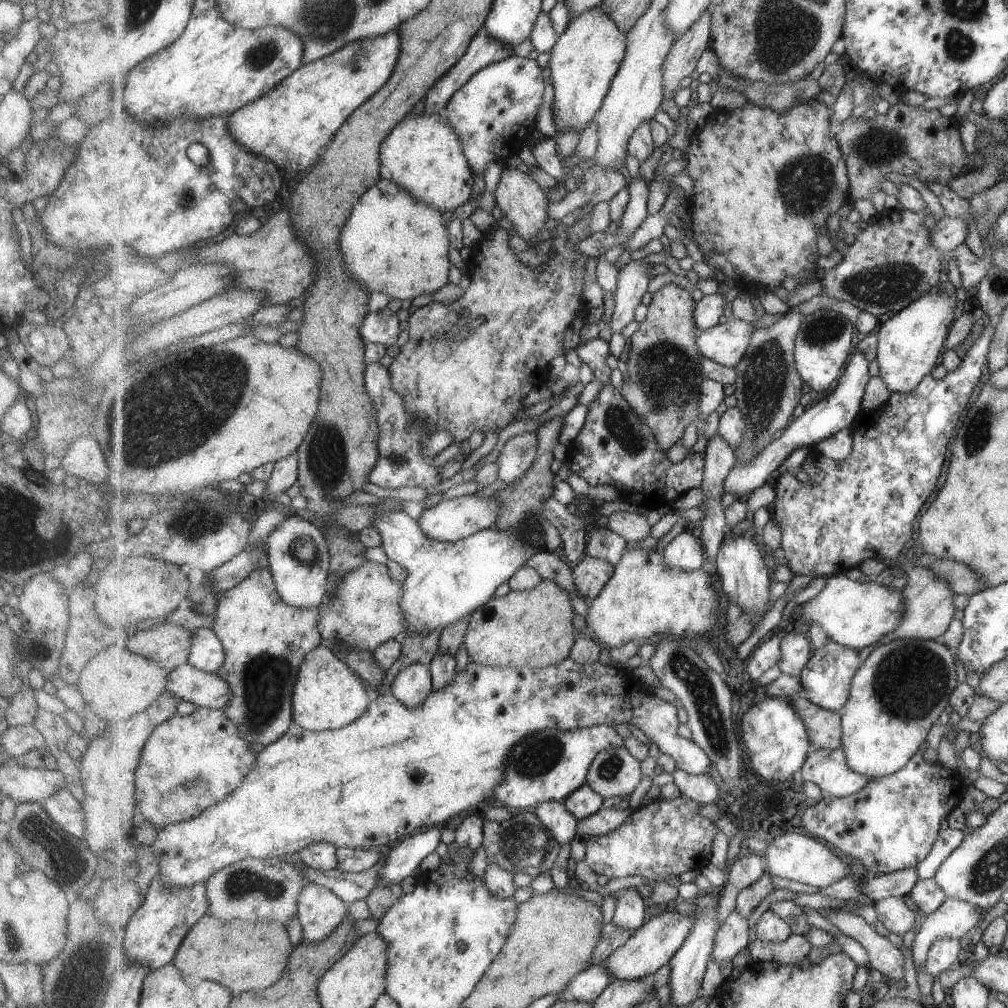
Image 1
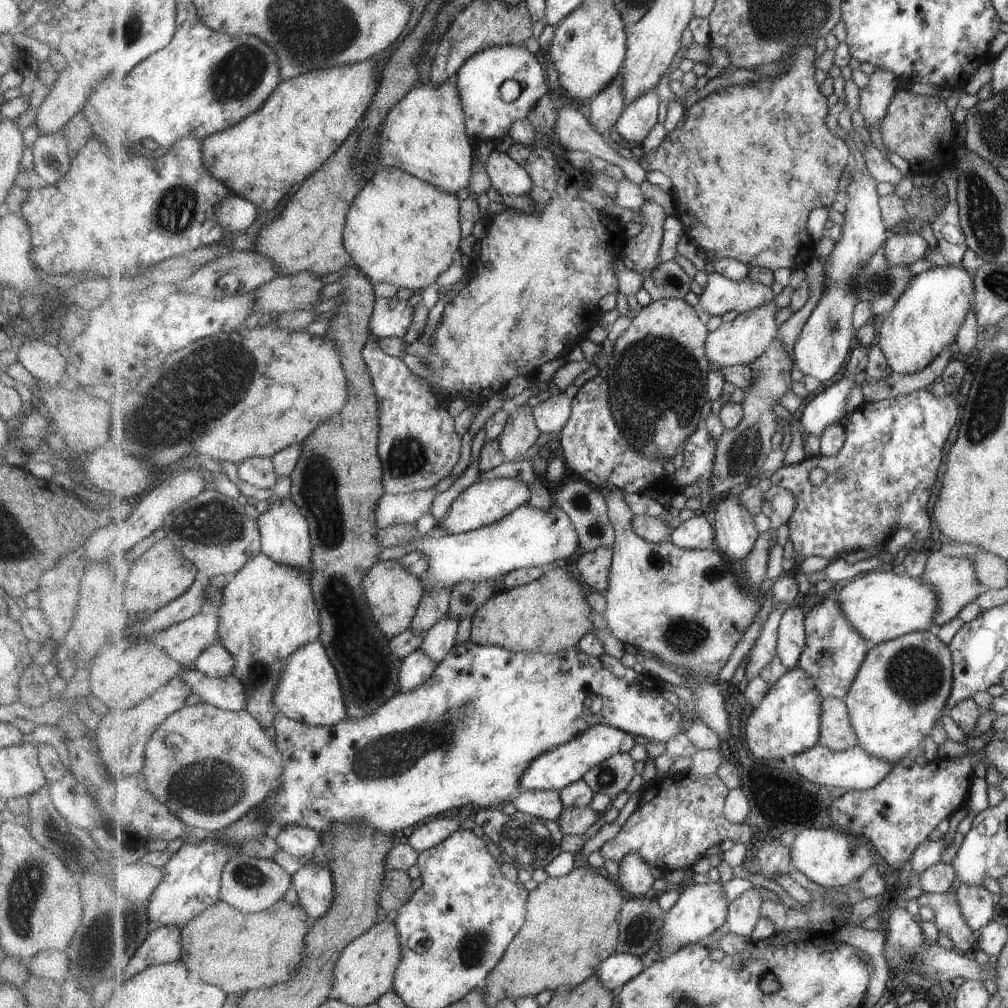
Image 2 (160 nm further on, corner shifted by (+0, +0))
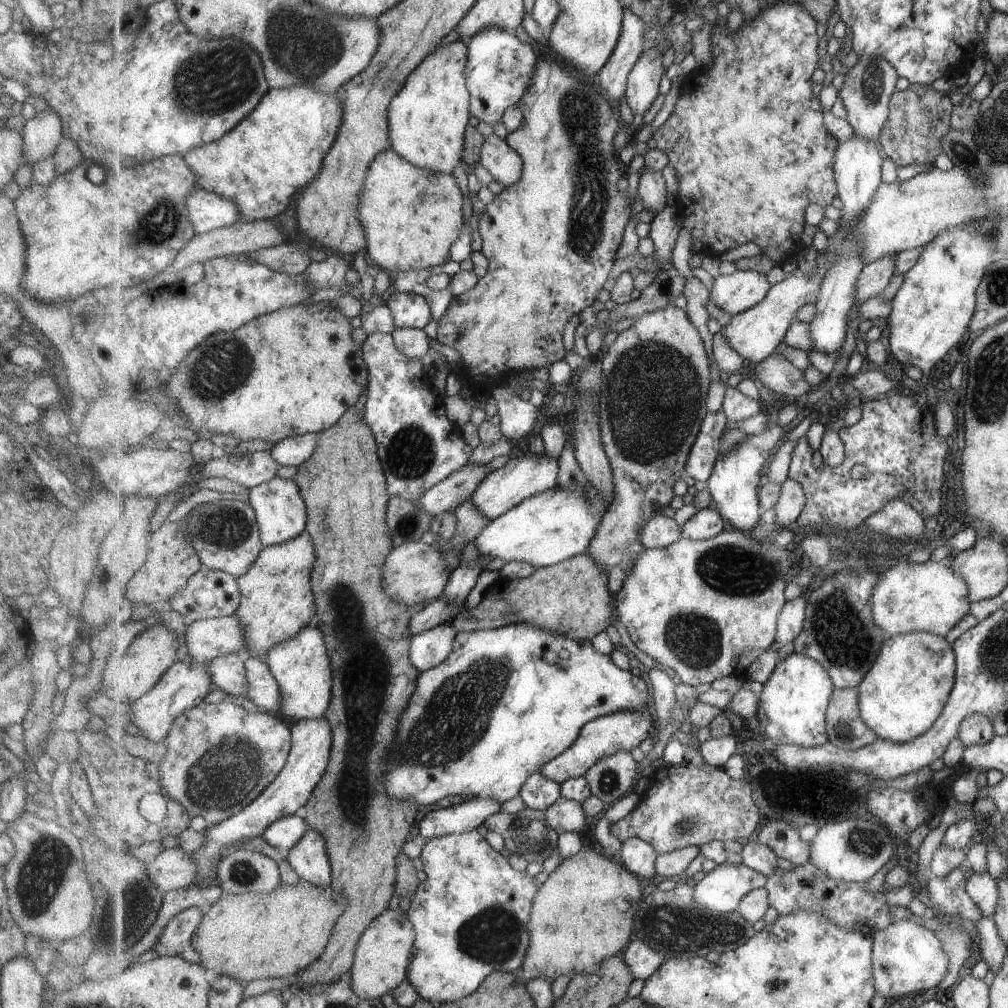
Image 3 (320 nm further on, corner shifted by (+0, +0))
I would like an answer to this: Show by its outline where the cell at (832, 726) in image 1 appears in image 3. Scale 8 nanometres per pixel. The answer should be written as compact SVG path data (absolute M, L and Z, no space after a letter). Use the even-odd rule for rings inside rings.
M857 687L835 689L828 709L828 731L830 742L848 751L865 748L881 739L863 718Z

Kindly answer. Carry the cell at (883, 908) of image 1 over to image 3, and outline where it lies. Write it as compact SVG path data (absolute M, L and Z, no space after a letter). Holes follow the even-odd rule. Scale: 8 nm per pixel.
M897 920L889 928L874 935L873 959L876 991L887 1000L937 988L950 965L949 955L941 939L932 930L908 920Z

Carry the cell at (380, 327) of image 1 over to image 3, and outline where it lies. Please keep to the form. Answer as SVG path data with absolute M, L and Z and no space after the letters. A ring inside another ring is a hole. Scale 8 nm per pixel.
M395 292L388 298L398 328L422 329L431 322L431 308L427 298L415 293Z

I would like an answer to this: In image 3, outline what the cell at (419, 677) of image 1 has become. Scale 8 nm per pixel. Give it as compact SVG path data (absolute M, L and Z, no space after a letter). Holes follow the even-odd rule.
M443 623L413 636L410 659L415 668L422 673L445 662L454 649L458 634L453 623Z

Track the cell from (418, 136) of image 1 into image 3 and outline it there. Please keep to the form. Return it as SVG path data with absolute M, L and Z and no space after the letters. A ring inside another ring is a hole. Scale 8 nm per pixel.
M457 40L439 47L407 77L399 94L390 102L392 147L415 166L451 173L465 160L466 130L472 115L466 71L469 62L469 41Z

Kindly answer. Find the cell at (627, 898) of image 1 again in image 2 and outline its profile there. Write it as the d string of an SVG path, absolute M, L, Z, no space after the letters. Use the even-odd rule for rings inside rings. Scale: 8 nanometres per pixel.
M632 852L620 862L616 881L627 896L645 897L652 894L658 873L638 852Z

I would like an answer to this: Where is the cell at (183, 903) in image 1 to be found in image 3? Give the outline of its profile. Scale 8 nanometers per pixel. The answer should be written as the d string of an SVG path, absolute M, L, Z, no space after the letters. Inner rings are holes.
M327 717L290 721L290 726L292 749L286 768L245 810L209 828L205 846L193 855L200 866L198 880L193 885L199 881L212 883L219 875L218 868L221 859L225 859L231 853L230 848L233 845L254 839L259 835L262 836L271 824L280 818L295 814L301 806L306 806L310 798L314 796L315 789L326 776L326 770L330 766L331 746L333 746L332 726Z

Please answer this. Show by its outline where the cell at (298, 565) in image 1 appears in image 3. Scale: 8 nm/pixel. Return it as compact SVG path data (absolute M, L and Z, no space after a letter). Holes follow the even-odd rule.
M275 477L269 482L252 488L247 498L256 512L264 546L276 545L295 538L307 528L308 508L306 499L302 497L302 490L294 478L283 479Z

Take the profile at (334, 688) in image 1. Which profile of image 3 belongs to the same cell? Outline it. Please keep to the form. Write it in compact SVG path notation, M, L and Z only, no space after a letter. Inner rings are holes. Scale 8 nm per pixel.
M314 621L300 633L271 647L265 659L278 680L282 692L281 716L288 721L326 717L334 688L334 670L326 643L326 634Z

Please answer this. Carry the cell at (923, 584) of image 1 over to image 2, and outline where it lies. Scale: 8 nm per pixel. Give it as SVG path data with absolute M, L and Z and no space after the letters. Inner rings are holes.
M935 551L929 555L926 568L920 578L928 583L933 583L940 594L940 613L936 619L935 625L944 625L951 622L959 612L969 606L971 602L975 602L983 592L987 592L988 588L982 585L978 577L978 568L973 555L949 556L943 552Z

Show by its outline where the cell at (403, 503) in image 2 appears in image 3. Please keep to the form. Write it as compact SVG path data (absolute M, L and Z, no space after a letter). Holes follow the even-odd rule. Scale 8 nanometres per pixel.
M469 463L438 485L431 487L416 504L435 516L454 510L474 495L489 474L491 466Z

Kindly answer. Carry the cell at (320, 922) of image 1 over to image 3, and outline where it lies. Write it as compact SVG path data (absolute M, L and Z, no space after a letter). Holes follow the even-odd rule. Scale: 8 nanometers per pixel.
M308 820L307 824L308 827L303 838L287 854L287 860L295 867L295 870L303 880L329 889L332 886L333 870L326 838L321 831L309 825Z

